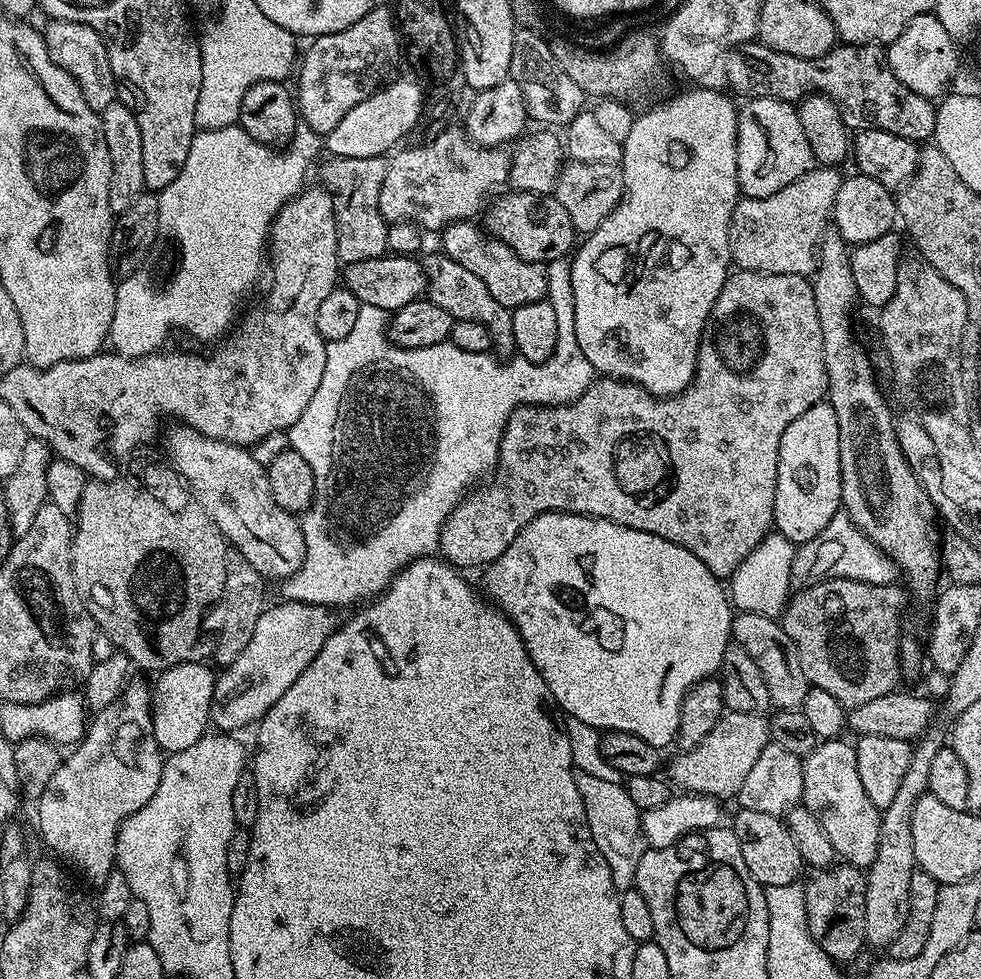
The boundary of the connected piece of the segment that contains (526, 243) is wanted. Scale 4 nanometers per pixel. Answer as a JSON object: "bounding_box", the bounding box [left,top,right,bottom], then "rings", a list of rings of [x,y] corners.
{"bounding_box":[485,190,578,264],"rings":[[[510,190],[497,195],[487,207],[485,229],[498,240],[510,246],[520,258],[543,264],[563,259],[575,247],[578,233],[570,214],[554,196],[539,197],[529,192]]]}

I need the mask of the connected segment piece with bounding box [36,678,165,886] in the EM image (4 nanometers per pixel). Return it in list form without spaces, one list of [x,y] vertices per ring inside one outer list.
[[[136,678],[129,679],[119,698],[91,717],[84,737],[69,752],[72,753],[61,759],[54,778],[50,778],[46,790],[42,790],[38,797],[37,804],[40,805],[36,808],[36,820],[40,823],[40,836],[45,846],[53,852],[49,853],[63,861],[69,869],[72,867],[82,879],[99,886],[116,868],[116,839],[120,823],[130,818],[130,814],[142,810],[142,806],[154,798],[154,790],[158,790],[158,782],[162,778],[165,757],[154,736],[149,685]]]

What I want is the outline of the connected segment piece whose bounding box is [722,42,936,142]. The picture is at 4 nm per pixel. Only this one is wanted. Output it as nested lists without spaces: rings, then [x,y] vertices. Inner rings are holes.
[[[749,42],[733,48],[724,57],[723,68],[725,82],[740,98],[769,96],[775,100],[799,102],[806,96],[819,94],[838,106],[842,122],[846,122],[849,130],[877,128],[917,142],[931,141],[934,134],[936,104],[929,97],[914,94],[910,86],[902,86],[902,82],[894,78],[887,51],[879,44],[841,43],[825,56],[811,60],[794,58],[794,54],[782,54],[765,44]]]

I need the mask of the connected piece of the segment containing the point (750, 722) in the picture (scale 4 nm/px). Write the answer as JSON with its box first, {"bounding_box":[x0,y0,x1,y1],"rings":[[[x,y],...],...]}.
{"bounding_box":[670,711,768,797],"rings":[[[725,711],[714,730],[710,730],[710,734],[706,734],[706,738],[702,738],[694,750],[677,755],[676,765],[670,775],[671,783],[685,793],[697,796],[735,797],[742,782],[746,782],[746,774],[750,774],[754,762],[758,762],[758,754],[762,754],[768,743],[768,720],[763,715]]]}

